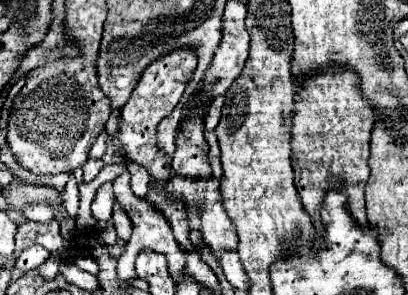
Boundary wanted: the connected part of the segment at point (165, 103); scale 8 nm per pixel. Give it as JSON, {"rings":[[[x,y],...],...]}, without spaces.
{"rings":[[[172,49],[172,53],[166,53],[164,57],[158,57],[148,69],[144,69],[144,75],[140,75],[140,81],[136,89],[132,91],[132,97],[120,111],[120,123],[118,123],[118,139],[124,147],[126,159],[134,161],[148,169],[152,181],[166,181],[170,177],[170,157],[164,155],[156,147],[156,125],[172,113],[172,109],[178,105],[188,81],[192,79],[192,73],[196,69],[198,57],[192,49]]]}

